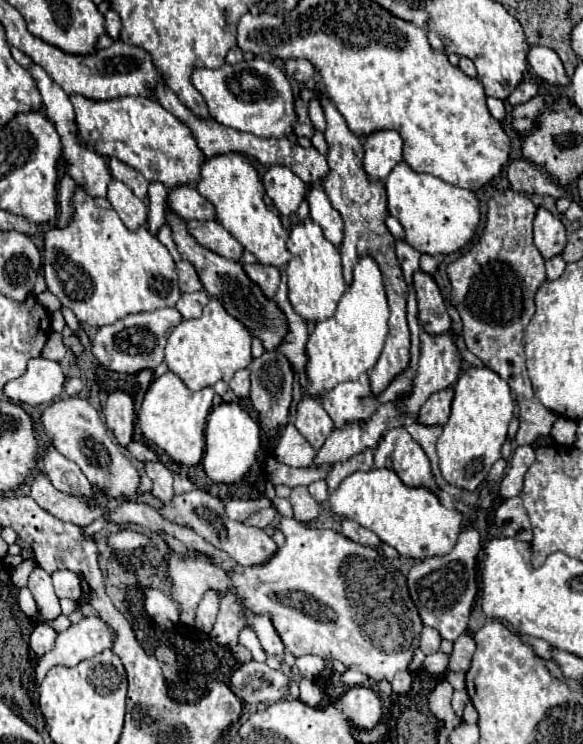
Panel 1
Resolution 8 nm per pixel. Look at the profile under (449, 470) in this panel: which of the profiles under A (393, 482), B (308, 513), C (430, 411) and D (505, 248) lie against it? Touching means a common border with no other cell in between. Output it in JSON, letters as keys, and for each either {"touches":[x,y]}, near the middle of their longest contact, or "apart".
{"A":"apart","B":"apart","C":{"touches":[450,407]},"D":{"touches":[502,378]}}

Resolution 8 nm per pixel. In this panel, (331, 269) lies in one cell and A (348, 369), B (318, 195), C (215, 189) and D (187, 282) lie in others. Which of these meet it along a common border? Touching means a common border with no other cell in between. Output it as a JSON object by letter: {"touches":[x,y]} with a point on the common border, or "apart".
{"A":{"touches":[336,305]},"B":{"touches":[323,232]},"C":{"touches":[288,250]},"D":"apart"}

